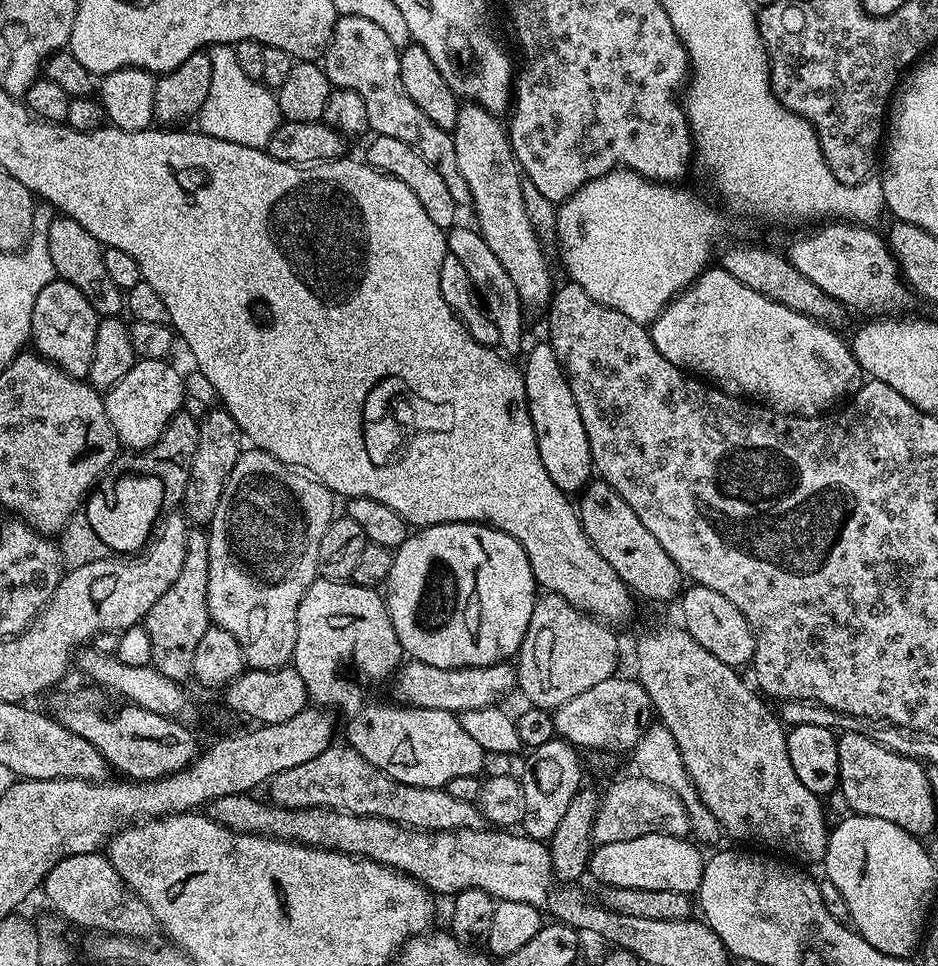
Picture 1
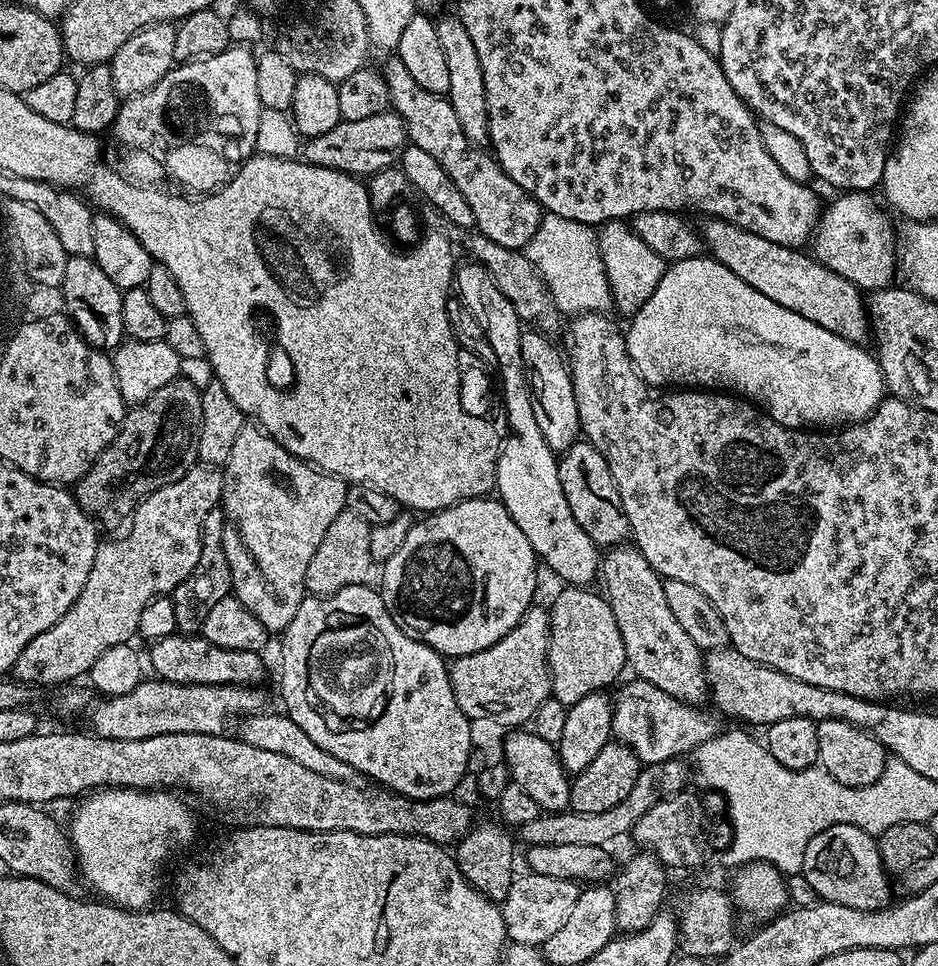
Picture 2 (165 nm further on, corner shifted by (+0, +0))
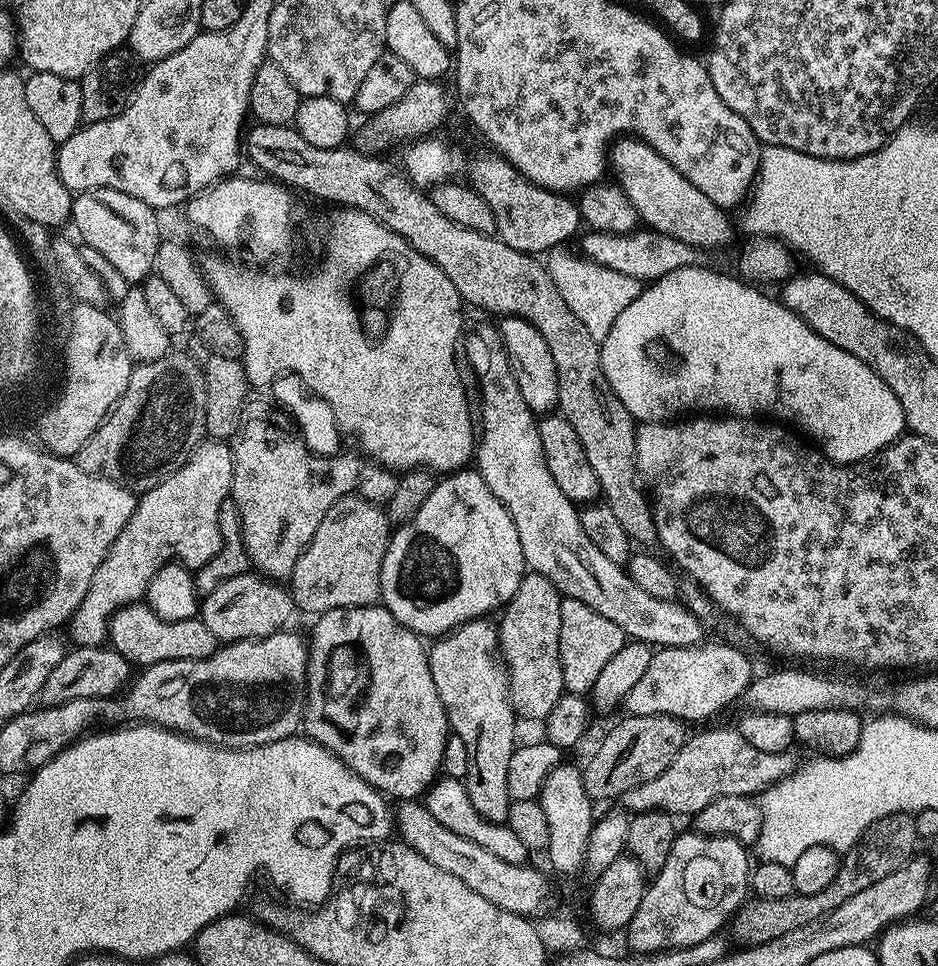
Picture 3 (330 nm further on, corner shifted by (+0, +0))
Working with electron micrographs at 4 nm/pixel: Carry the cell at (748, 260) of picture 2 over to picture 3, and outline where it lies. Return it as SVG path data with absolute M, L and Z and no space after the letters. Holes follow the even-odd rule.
M620 138L610 148L610 168L616 176L615 183L630 198L634 210L641 221L651 231L670 234L678 242L686 242L701 250L724 248L732 240L732 224L725 209L719 208L694 182L686 182L658 150L654 150L645 140Z

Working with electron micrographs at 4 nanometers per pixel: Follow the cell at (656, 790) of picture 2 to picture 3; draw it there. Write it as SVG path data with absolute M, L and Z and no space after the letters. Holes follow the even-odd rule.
M735 727L712 728L709 732L696 732L685 739L682 750L678 750L678 758L658 774L658 778L650 778L650 782L642 782L642 786L634 786L634 790L626 790L622 804L629 813L666 812L673 817L695 817L714 798L723 796L759 797L770 785L786 779L795 772L798 760L792 757L791 751L767 752L758 750L742 738Z

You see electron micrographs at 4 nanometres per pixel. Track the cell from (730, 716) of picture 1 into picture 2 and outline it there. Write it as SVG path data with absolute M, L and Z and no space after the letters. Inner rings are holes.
M617 546L607 549L602 556L602 580L604 576L604 588L608 605L614 610L614 622L618 622L618 634L622 634L622 646L626 650L628 659L627 667L633 668L639 679L658 686L658 690L666 690L679 700L685 700L687 704L703 705L709 699L708 679L704 673L702 650L694 646L694 642L682 630L682 625L674 619L674 613L666 602L666 590L664 580L646 562L646 558L635 546Z

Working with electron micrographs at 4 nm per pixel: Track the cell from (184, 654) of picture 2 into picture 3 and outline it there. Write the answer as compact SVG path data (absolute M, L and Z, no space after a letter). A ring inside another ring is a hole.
M137 602L122 606L108 622L107 643L122 658L126 658L134 666L147 666L171 660L197 660L214 654L218 641L210 630L198 618L186 622L166 622L148 608L147 603Z

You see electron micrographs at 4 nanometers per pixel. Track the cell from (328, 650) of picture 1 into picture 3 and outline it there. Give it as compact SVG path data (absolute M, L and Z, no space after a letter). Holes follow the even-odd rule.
M383 606L339 608L329 612L321 612L315 617L315 620L316 625L312 628L312 637L309 635L306 640L308 646L308 683L304 697L302 728L307 739L313 740L315 744L320 744L326 751L335 754L347 768L354 770L354 774L358 774L370 786L374 786L379 792L384 793L385 797L396 802L423 797L428 787L441 775L442 750L446 750L446 742L450 735L442 698L438 698L438 689L434 686L434 678L430 675L428 648L425 641L406 626L402 626Z

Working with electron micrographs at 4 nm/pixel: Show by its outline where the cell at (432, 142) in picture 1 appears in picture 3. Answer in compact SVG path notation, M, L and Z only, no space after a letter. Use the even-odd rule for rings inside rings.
M488 152L473 160L466 180L472 189L482 194L486 206L490 206L500 240L506 242L506 246L514 246L514 250L529 254L547 254L567 245L564 243L582 228L579 203L567 195L530 183L509 160Z

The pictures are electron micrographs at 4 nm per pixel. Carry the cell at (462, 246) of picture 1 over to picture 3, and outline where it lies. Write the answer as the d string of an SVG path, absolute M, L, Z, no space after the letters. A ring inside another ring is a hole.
M495 323L480 324L467 336L468 333L462 340L462 356L464 348L464 356L480 383L479 432L474 464L486 486L494 490L510 518L514 518L525 565L550 578L561 597L586 602L590 610L598 610L602 618L610 618L628 640L640 640L657 649L701 643L705 639L705 625L693 612L681 603L646 594L646 590L639 588L621 565L610 562L610 558L586 538L577 505L558 490L558 482L554 482L550 466L546 466L537 413L526 406L526 398L522 398L522 390L518 390L514 370L510 370L510 358L502 346L499 327Z

